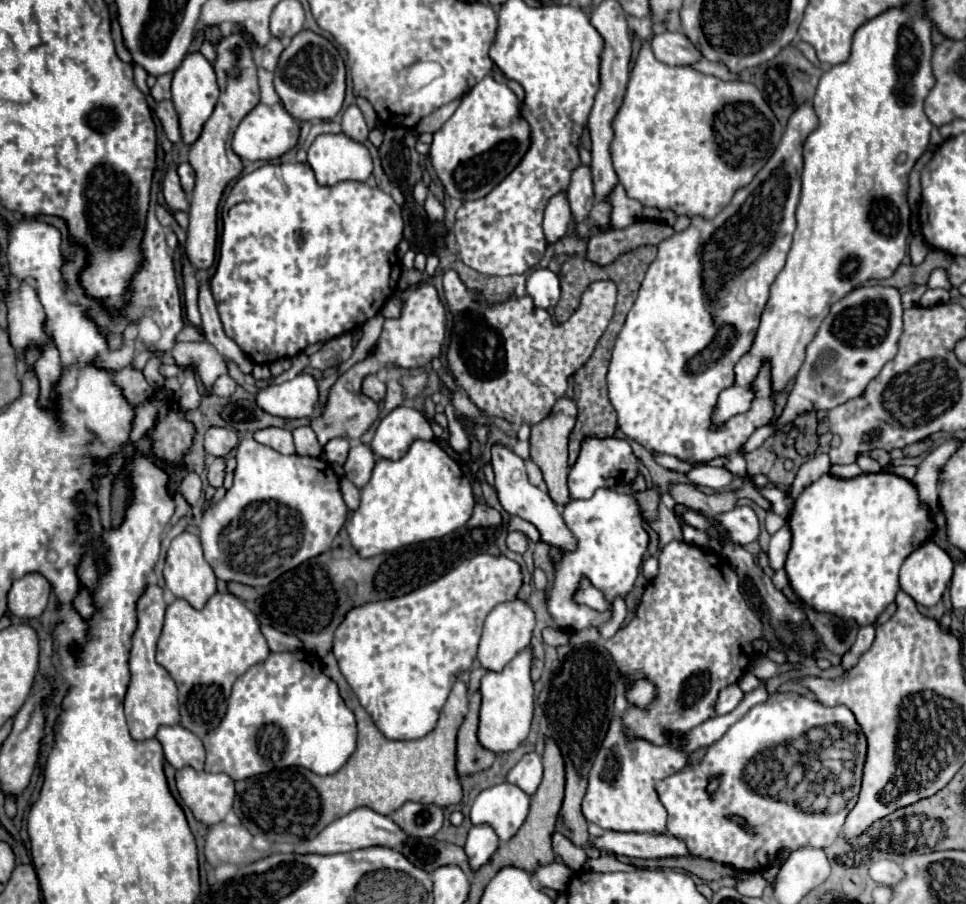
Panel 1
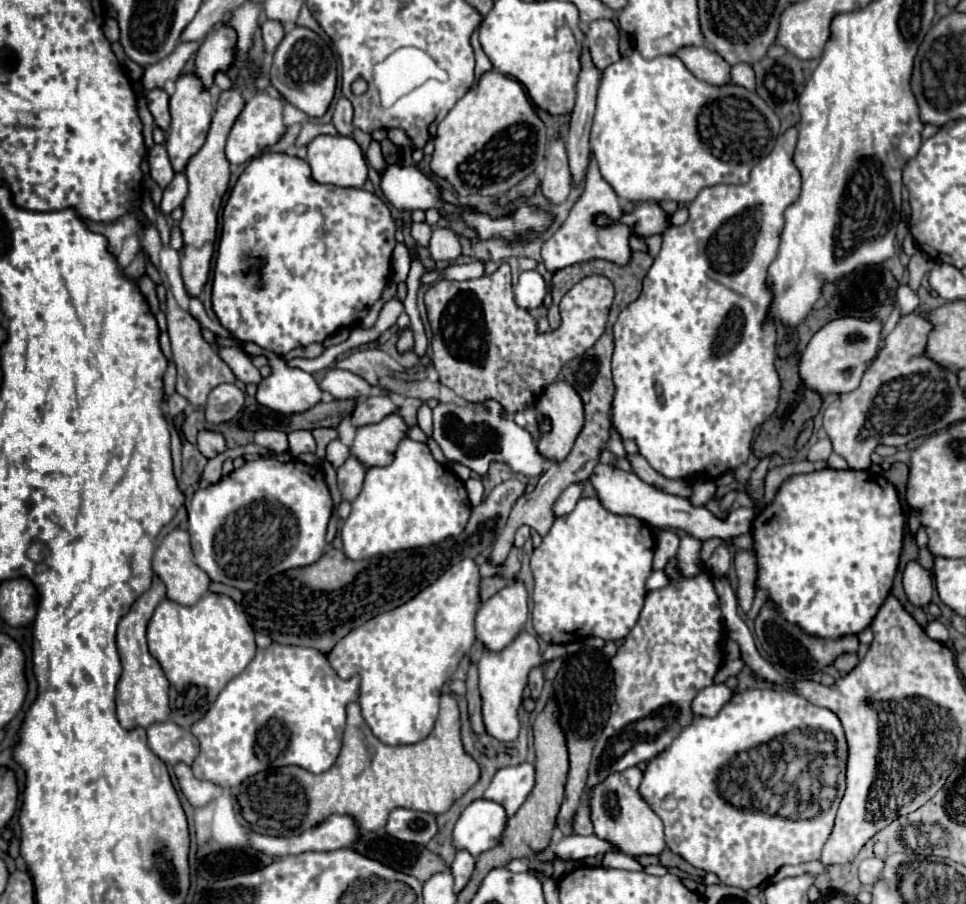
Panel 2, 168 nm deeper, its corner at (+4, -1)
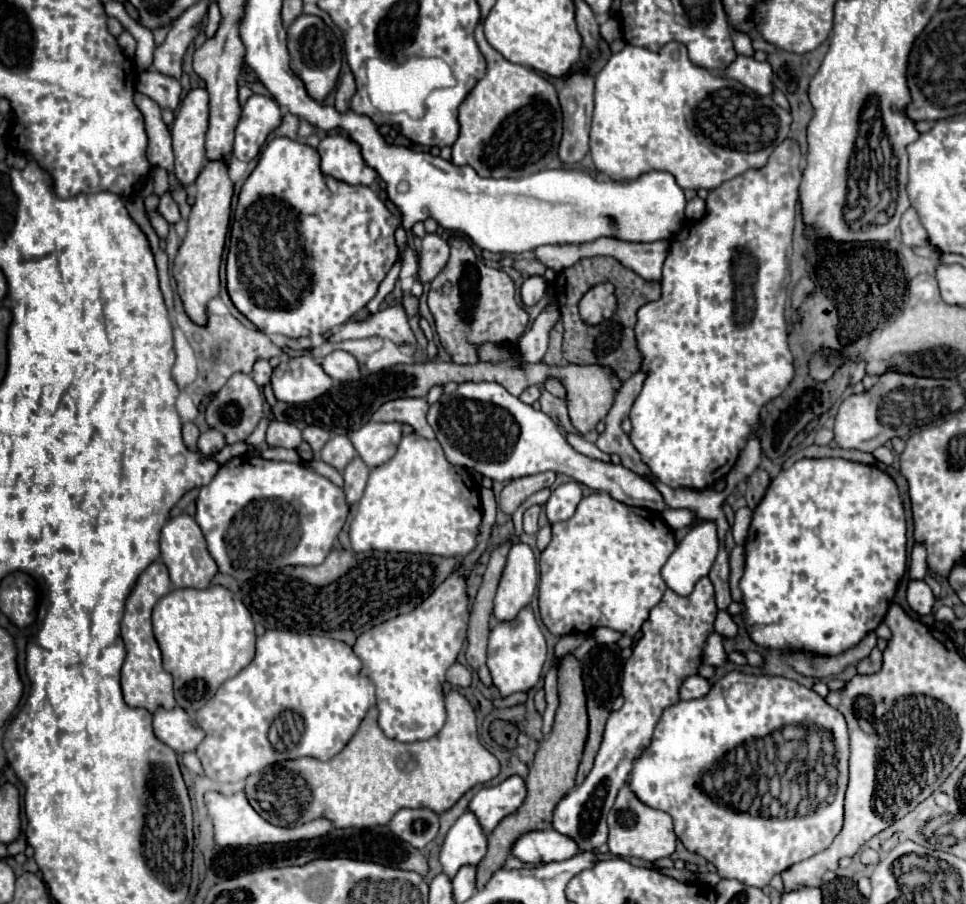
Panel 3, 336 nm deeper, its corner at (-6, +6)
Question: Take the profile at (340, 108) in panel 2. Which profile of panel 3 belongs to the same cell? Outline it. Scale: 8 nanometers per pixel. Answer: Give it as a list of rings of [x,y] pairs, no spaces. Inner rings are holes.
[[[348,71],[348,73],[344,73],[344,75],[340,77],[340,83],[338,83],[338,87],[336,87],[336,103],[334,103],[334,105],[338,107],[338,111],[348,111],[348,109],[350,109],[350,99],[352,99],[354,91],[356,91],[354,77],[352,77],[352,73]]]

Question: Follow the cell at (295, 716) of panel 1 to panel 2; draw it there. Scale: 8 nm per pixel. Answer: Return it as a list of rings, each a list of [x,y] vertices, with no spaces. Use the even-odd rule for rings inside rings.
[[[274,642],[272,646],[256,652],[246,670],[226,684],[212,704],[212,710],[192,726],[192,734],[200,740],[200,754],[192,764],[194,776],[216,782],[222,788],[232,788],[256,772],[288,764],[296,764],[312,774],[322,774],[340,754],[346,704],[354,700],[358,700],[358,678],[338,678],[328,664],[328,658],[312,648],[282,646]]]

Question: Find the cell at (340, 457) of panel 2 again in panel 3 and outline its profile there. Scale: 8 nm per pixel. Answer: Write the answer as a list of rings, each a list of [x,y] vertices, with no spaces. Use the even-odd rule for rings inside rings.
[[[336,435],[332,437],[320,451],[320,459],[338,471],[344,471],[344,467],[356,457],[356,449],[350,443],[346,435]]]

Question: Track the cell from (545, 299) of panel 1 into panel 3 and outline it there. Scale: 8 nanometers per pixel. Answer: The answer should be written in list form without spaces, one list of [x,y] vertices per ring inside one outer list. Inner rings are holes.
[[[538,275],[528,277],[520,287],[520,299],[526,307],[536,305],[544,297],[544,293],[546,293],[546,281],[544,277],[538,277]]]

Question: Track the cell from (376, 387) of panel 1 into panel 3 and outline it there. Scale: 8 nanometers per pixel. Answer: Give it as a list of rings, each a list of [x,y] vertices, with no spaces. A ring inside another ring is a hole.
[[[332,351],[326,355],[326,359],[322,361],[322,369],[338,381],[346,381],[346,379],[358,379],[360,369],[358,369],[358,361],[346,353],[346,351]]]

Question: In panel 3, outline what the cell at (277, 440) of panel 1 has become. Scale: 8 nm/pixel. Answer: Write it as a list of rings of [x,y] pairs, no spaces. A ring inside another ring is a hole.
[[[270,421],[266,431],[266,443],[270,447],[284,447],[284,449],[296,449],[302,443],[302,433],[292,423],[282,421]]]

